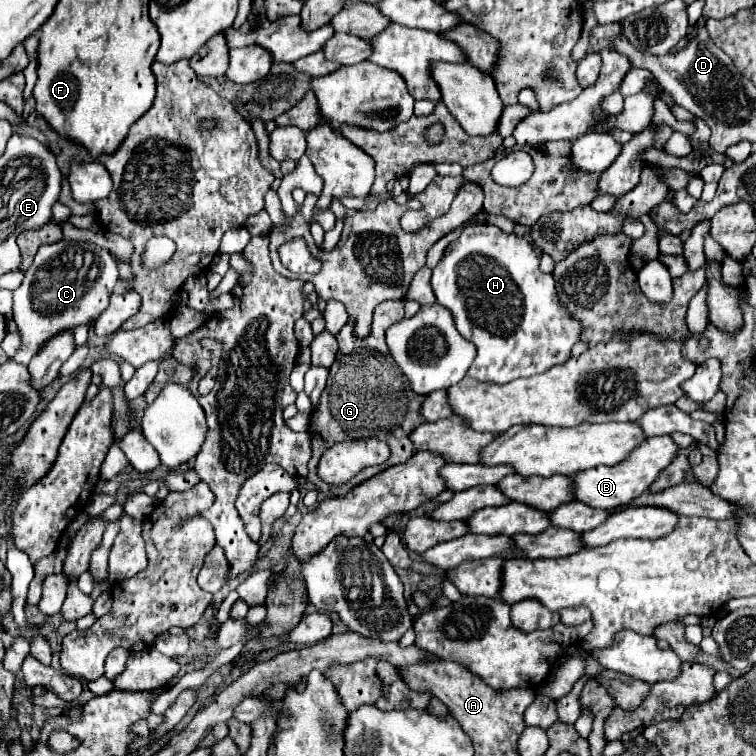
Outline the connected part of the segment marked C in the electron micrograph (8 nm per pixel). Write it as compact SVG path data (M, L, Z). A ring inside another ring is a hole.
M60 240L50 246L40 246L32 266L24 272L24 282L14 290L14 322L24 336L24 348L12 358L18 364L28 366L30 358L40 346L56 332L72 330L80 324L88 324L108 308L110 296L118 282L118 266L110 252L84 244Z

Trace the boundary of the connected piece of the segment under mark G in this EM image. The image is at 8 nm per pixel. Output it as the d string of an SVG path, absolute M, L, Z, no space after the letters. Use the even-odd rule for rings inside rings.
M388 300L388 302L382 302L382 304L376 306L374 316L372 316L372 322L374 322L372 326L374 328L372 328L370 336L356 338L356 334L354 334L356 320L354 318L350 318L344 324L344 328L336 334L336 340L338 340L336 362L330 368L328 384L326 384L326 390L324 390L324 394L320 398L320 408L312 414L312 426L310 426L312 460L308 464L308 468L310 468L308 480L326 494L344 496L352 486L372 478L382 468L390 468L390 466L406 462L416 452L416 448L414 448L414 444L410 440L410 432L426 422L424 416L422 416L422 404L424 404L426 396L416 394L410 388L408 378L404 376L400 366L396 366L396 362L390 356L388 346L386 346L386 330L392 324L400 322L402 318L404 318L404 300ZM368 360L370 360L370 384L368 384ZM364 362L366 362L366 372L364 372ZM350 438L378 438L378 440L386 442L390 446L390 452L392 452L390 460L386 460L384 466L370 468L368 472L356 474L350 480L350 484L330 486L330 484L322 482L318 472L316 472L320 456L330 446L334 446L336 442L350 440Z

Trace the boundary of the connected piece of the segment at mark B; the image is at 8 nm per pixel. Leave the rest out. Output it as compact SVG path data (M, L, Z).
M654 436L654 438L648 438L644 444L640 444L640 448L636 448L636 452L632 452L628 460L616 466L596 466L596 468L590 468L588 472L578 472L574 476L576 500L604 510L626 508L650 488L650 484L658 478L658 474L676 458L678 450L680 448L670 436Z

